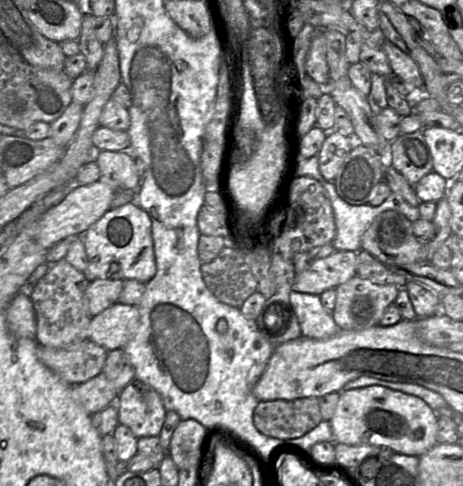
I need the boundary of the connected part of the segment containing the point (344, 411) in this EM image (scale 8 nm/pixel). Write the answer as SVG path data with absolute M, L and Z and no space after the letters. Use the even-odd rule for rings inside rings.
M382 386L339 393L335 412L329 420L335 443L387 447L396 453L416 457L422 456L438 444L438 415L422 399Z

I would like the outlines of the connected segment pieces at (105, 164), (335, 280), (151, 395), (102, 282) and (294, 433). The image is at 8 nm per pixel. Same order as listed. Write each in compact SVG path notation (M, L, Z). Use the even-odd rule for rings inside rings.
M96 151L94 160L100 169L100 181L114 189L137 191L140 187L141 179L130 151Z
M342 250L335 251L326 258L312 260L307 270L295 276L292 290L312 295L321 295L328 289L337 288L357 275L357 256L358 252Z
M133 379L116 400L118 421L137 437L159 436L166 409L161 396L150 385Z
M97 279L90 281L84 294L85 309L91 317L96 316L115 303L123 290L122 279Z
M316 397L259 401L253 414L260 433L282 440L302 437L322 420Z

